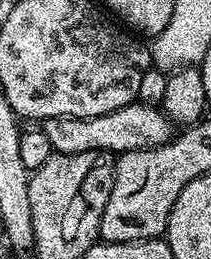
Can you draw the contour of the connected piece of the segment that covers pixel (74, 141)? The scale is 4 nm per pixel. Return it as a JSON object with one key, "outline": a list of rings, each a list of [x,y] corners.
{"outline":[[[140,101],[128,103],[123,105],[123,109],[115,109],[99,117],[51,117],[44,120],[43,129],[47,133],[47,141],[51,141],[58,155],[88,151],[138,151],[168,143],[175,134],[175,124],[166,117],[160,106]]]}

